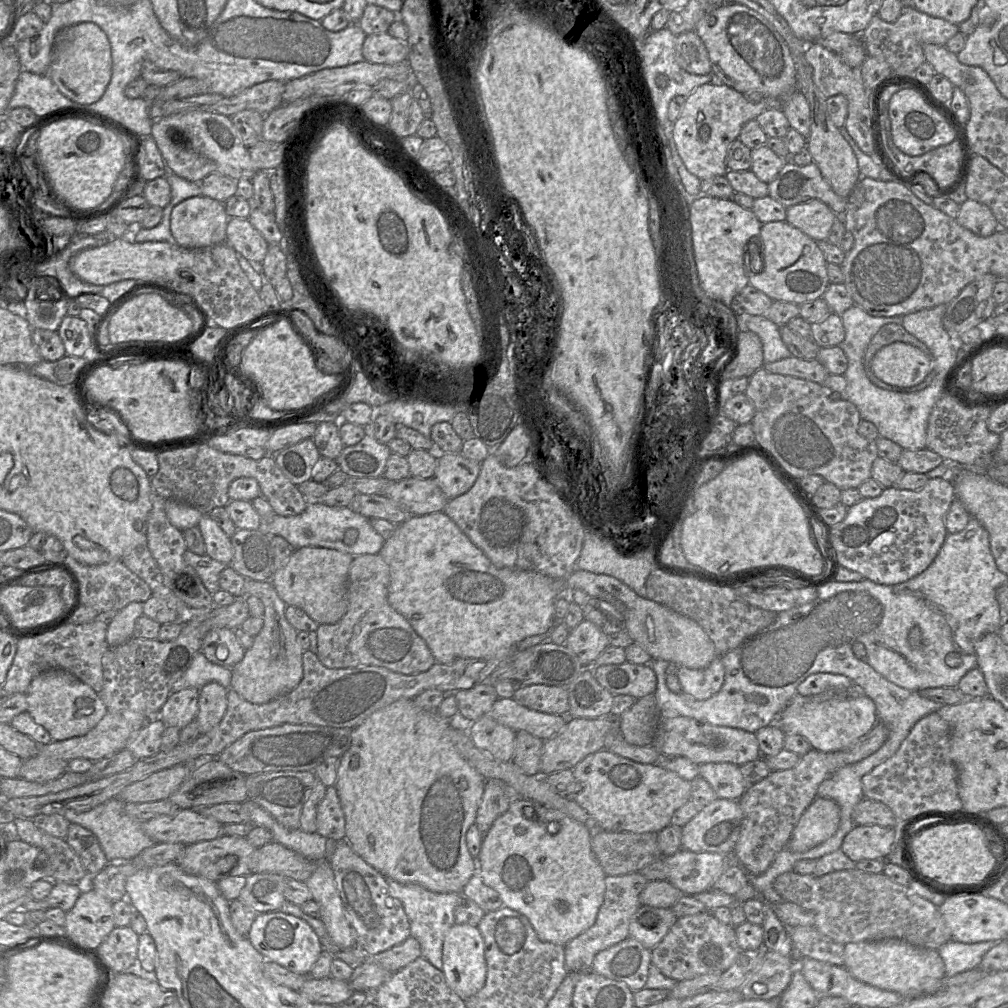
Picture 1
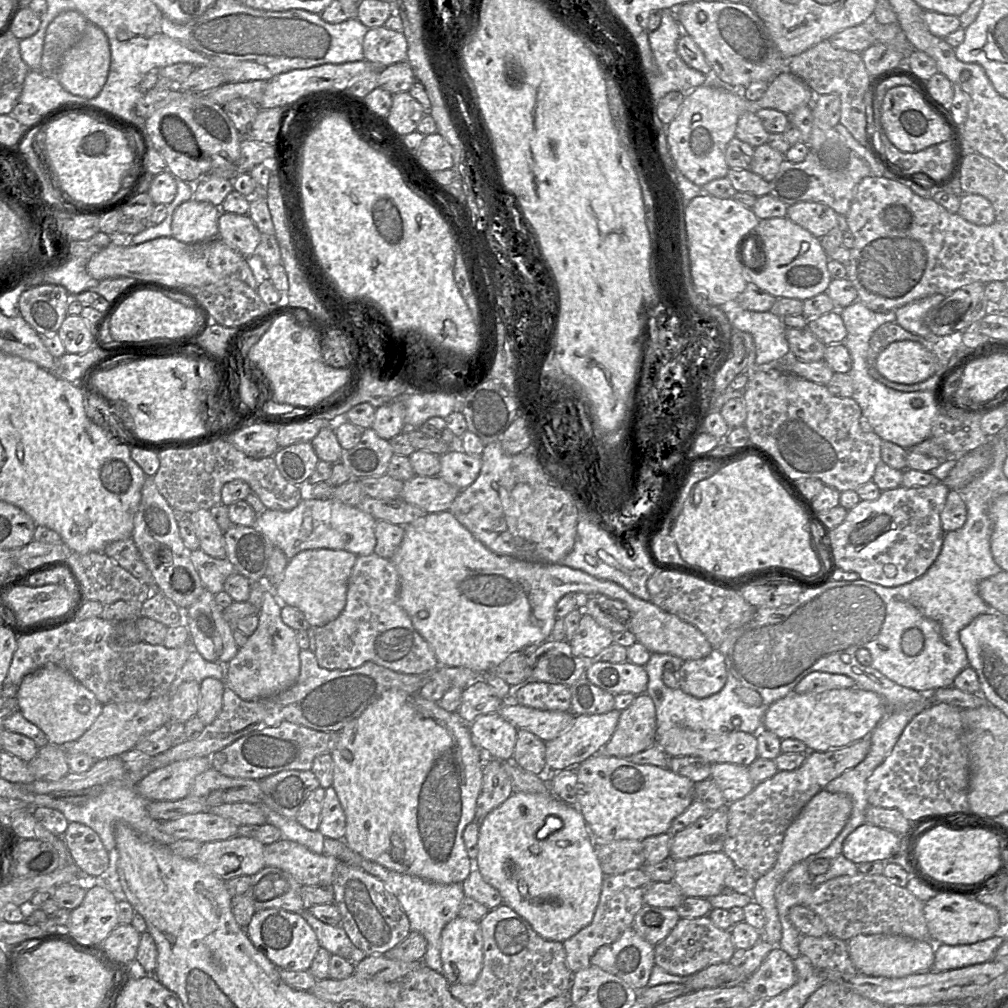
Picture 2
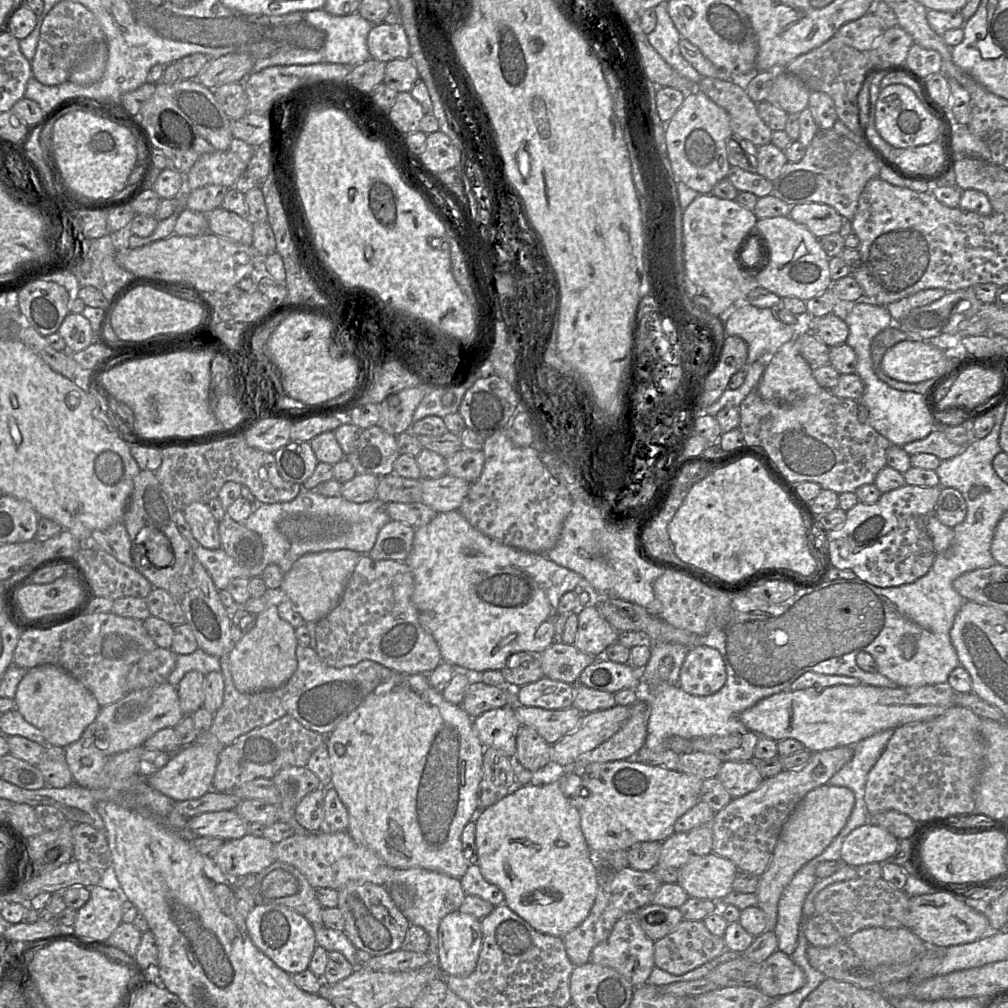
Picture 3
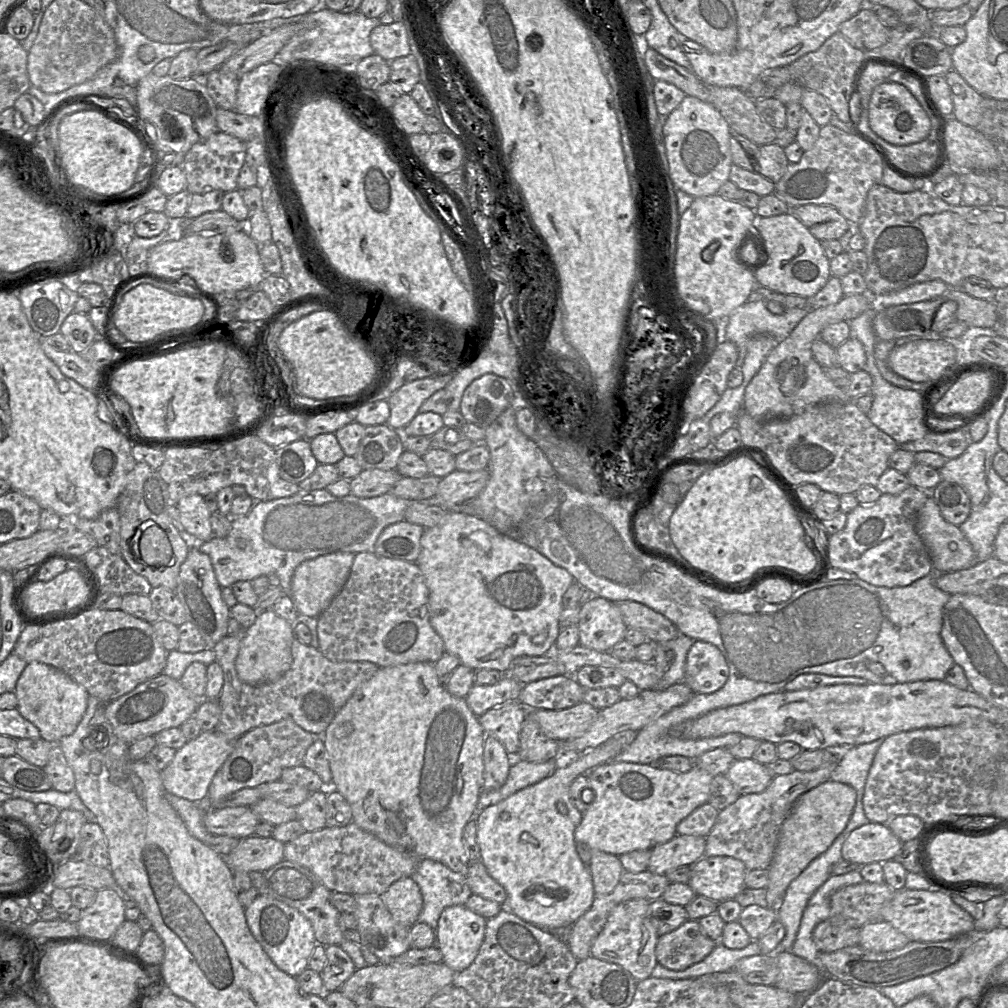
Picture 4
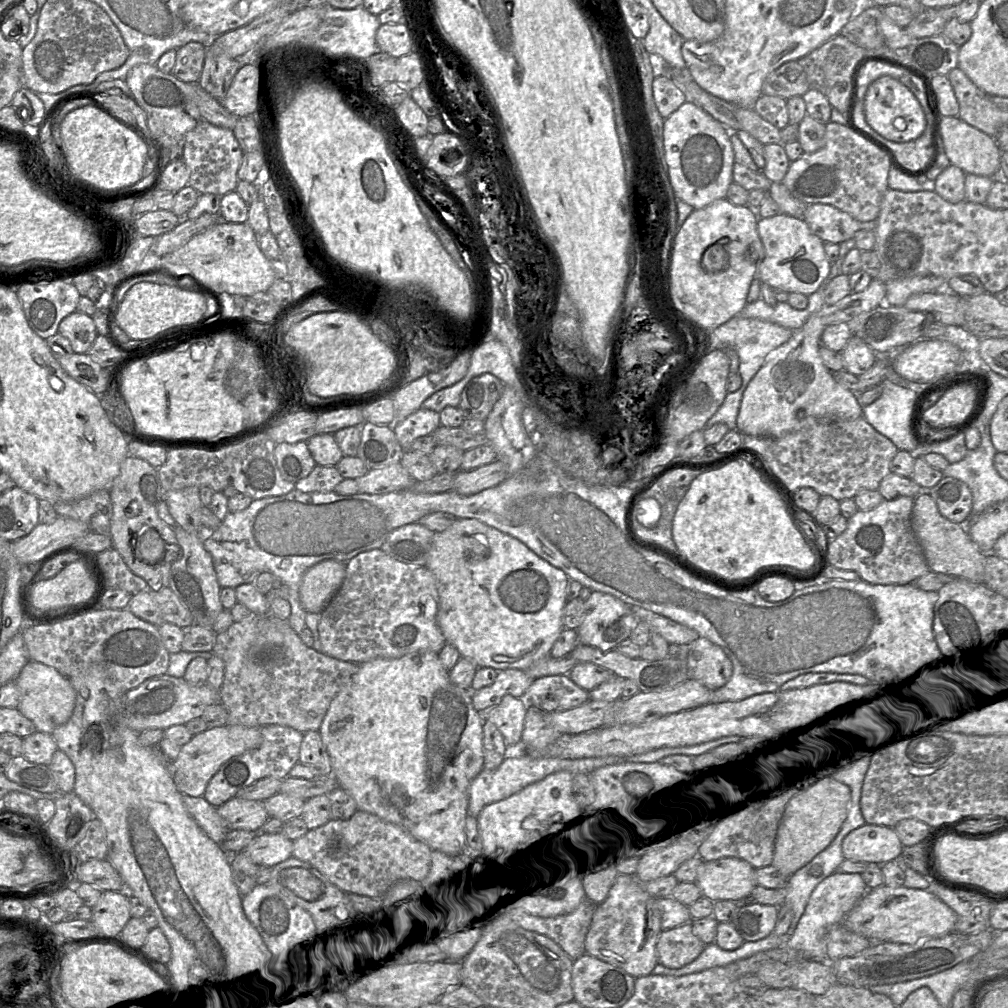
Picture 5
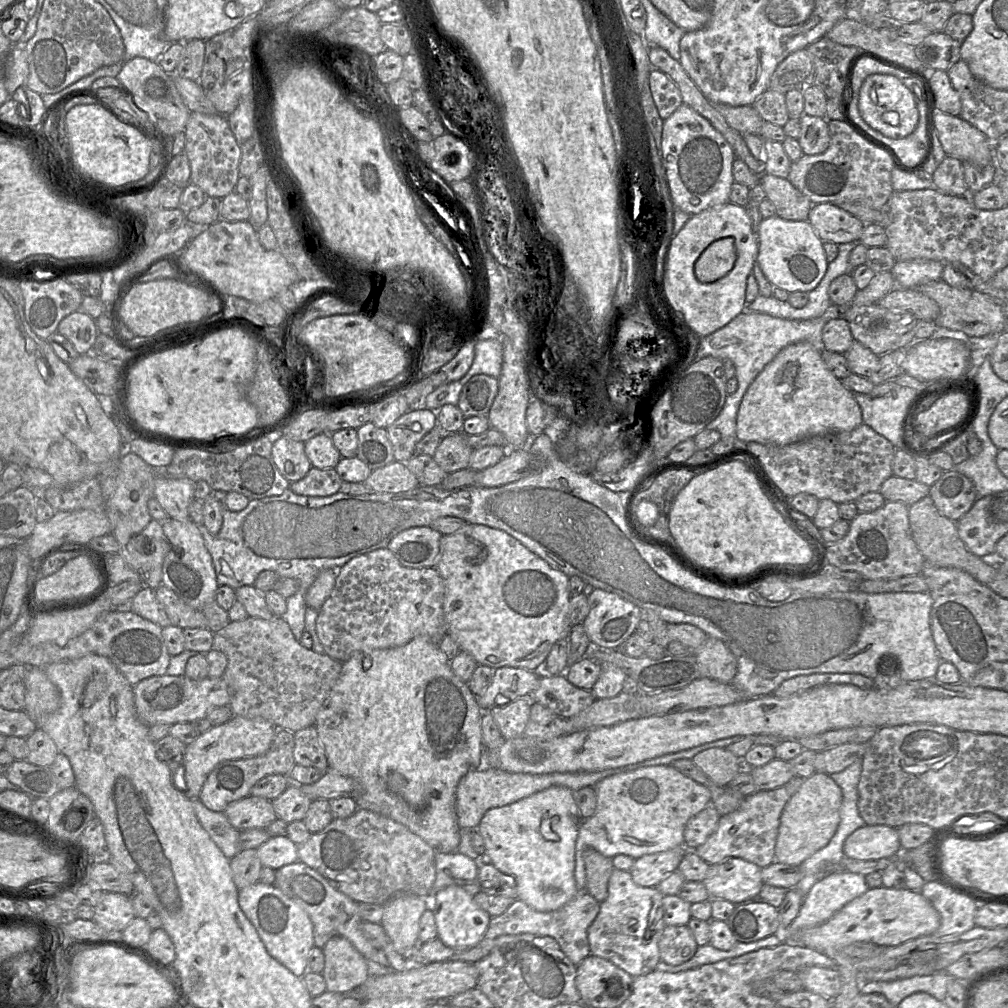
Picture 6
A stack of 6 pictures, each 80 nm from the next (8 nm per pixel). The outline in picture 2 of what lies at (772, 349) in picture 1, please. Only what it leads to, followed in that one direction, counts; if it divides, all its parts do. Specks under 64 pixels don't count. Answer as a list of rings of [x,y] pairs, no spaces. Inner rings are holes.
[[[735,311],[732,314],[732,328],[747,332],[752,335],[755,344],[754,369],[764,372],[773,370],[774,363],[789,353],[789,345],[785,336],[785,328],[782,318],[768,312]]]

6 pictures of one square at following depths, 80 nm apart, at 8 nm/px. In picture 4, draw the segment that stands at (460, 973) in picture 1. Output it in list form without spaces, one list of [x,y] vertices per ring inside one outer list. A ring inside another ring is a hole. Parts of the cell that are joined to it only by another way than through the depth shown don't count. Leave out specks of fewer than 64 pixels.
[[[463,905],[450,906],[441,913],[436,929],[436,946],[440,950],[443,963],[459,973],[475,960],[484,939],[486,920]]]

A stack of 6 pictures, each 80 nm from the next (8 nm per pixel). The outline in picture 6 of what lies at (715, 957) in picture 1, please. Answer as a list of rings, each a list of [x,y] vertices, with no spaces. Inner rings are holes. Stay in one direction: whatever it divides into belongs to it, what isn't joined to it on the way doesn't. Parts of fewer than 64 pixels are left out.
[[[688,925],[665,926],[658,943],[660,960],[677,966],[691,959],[698,944]]]

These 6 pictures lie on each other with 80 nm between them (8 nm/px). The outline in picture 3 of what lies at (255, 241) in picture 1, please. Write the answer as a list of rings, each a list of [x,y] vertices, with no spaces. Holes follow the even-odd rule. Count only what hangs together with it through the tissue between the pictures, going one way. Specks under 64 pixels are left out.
[[[222,207],[216,208],[207,215],[208,231],[233,242],[251,246],[253,243],[253,222]]]

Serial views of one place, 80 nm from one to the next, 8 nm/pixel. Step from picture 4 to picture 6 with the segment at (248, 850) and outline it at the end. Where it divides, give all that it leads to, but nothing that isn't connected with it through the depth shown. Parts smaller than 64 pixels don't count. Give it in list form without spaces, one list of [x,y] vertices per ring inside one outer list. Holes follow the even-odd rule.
[[[272,836],[257,849],[262,866],[277,870],[298,861],[298,845],[287,836]]]

